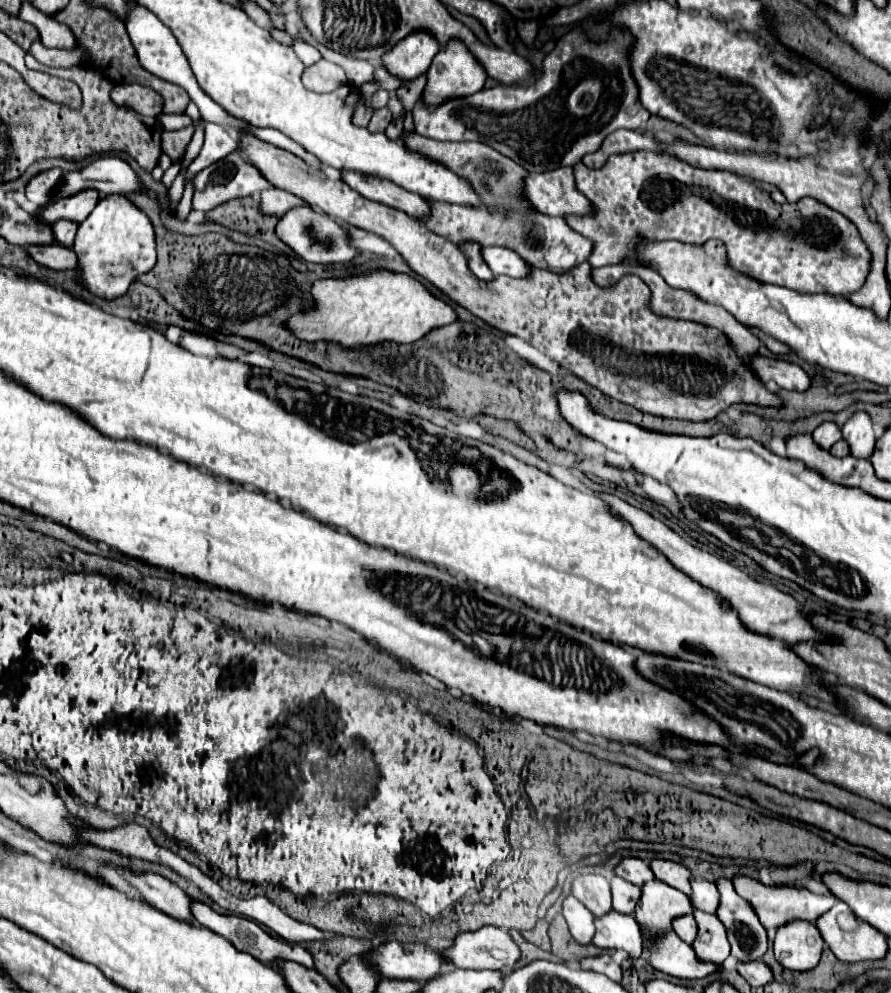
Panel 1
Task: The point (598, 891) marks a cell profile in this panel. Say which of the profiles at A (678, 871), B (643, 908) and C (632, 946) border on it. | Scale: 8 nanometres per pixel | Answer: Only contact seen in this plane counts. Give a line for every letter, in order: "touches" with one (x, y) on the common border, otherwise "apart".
A: apart
B: apart
C: touches (603, 915)

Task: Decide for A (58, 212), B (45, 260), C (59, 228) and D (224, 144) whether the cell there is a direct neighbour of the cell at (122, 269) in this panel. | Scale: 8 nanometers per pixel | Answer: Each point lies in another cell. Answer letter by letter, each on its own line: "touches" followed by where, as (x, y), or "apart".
A: touches (91, 211)
B: touches (76, 256)
C: touches (75, 235)
D: apart

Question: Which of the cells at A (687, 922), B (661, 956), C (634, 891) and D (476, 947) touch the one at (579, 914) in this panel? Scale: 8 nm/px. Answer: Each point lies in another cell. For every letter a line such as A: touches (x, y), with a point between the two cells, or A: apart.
A: apart
B: apart
C: apart
D: apart

